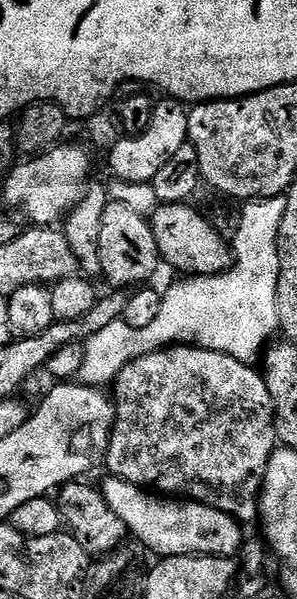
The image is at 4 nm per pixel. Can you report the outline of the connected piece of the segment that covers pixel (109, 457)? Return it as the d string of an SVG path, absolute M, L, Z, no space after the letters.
M166 346L156 352L149 352L123 366L117 379L111 385L113 402L113 433L109 439L109 449L103 461L109 467L110 477L138 484L143 489L157 494L168 494L173 498L197 500L200 504L211 506L215 510L223 510L223 514L233 516L242 525L256 521L261 503L261 487L267 474L267 466L273 453L279 447L279 425L273 410L273 399L267 390L264 375L254 365L244 364L222 352L207 350L196 346Z

